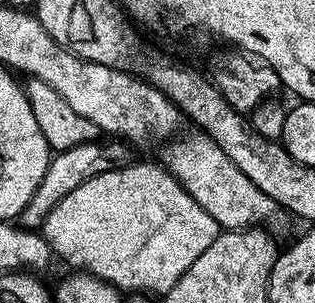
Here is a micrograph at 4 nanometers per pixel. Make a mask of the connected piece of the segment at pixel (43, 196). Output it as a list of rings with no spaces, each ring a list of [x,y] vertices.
[[[107,137],[94,143],[73,145],[73,149],[65,149],[52,154],[51,163],[45,169],[45,177],[41,181],[41,185],[37,185],[37,193],[33,193],[33,197],[29,197],[29,205],[25,205],[25,209],[18,217],[18,226],[28,229],[42,228],[49,213],[66,195],[73,193],[73,189],[77,189],[77,185],[85,185],[85,181],[89,181],[89,177],[97,177],[101,173],[109,173],[116,171],[119,167],[128,166],[133,159],[131,151],[133,151],[132,144],[122,138]]]

